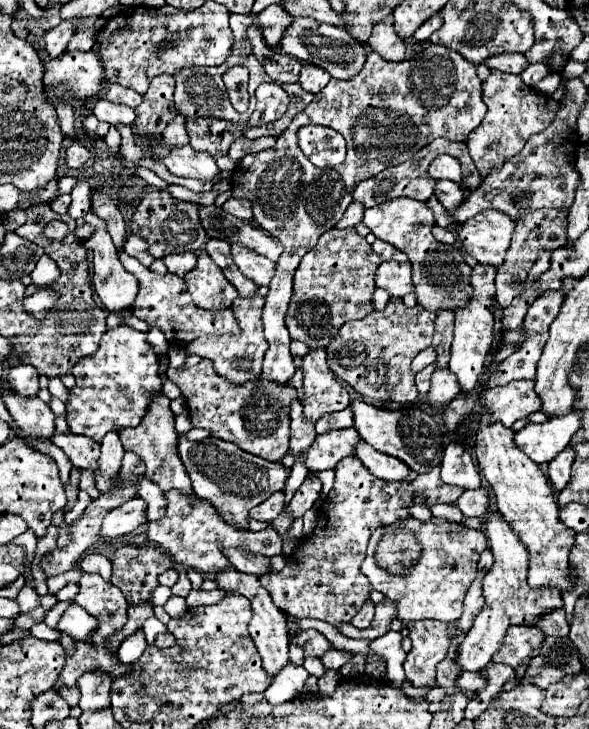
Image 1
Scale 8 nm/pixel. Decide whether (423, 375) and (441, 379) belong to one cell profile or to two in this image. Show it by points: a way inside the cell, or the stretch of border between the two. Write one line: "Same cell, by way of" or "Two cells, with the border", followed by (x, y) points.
Two cells, with the border (423, 395), (427, 393), (427, 391), (430, 389), (430, 380), (432, 374), (435, 372), (435, 369), (437, 367)

